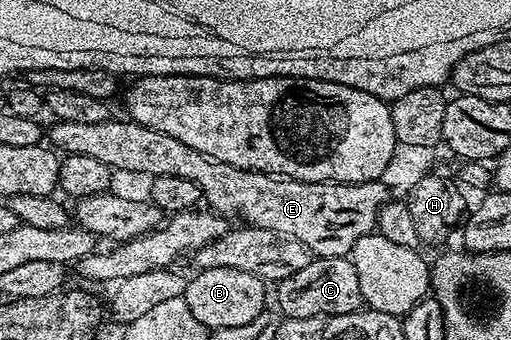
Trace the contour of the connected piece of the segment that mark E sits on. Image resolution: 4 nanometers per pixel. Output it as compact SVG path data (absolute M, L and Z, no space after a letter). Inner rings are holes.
M111 119L104 123L68 123L55 120L54 126L48 129L48 141L55 150L63 154L92 155L92 159L100 159L112 171L123 169L126 173L147 173L153 179L160 175L180 175L184 179L192 179L196 187L200 187L202 201L213 212L227 218L239 217L239 222L256 229L276 231L285 237L300 239L304 247L310 249L314 257L345 257L364 235L375 232L378 224L378 212L388 200L386 189L381 180L368 183L340 183L339 181L292 181L288 177L272 177L268 173L232 167L223 161L212 159L192 147L188 143L180 143L180 139L172 139L172 135L164 135L160 131L152 131L140 123L129 119L117 121Z

